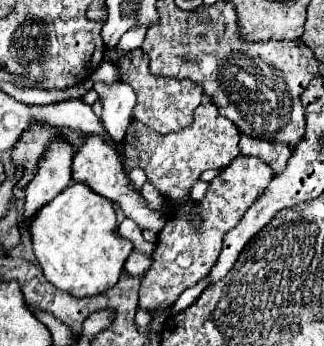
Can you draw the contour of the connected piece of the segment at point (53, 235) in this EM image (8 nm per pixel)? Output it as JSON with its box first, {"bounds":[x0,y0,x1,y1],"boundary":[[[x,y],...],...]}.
{"bounds":[29,185,133,297],"boundary":[[[69,185],[53,203],[45,205],[29,225],[29,233],[43,275],[73,297],[91,297],[111,289],[119,281],[125,259],[133,249],[133,243],[117,231],[113,203],[89,193],[85,185]]]}

